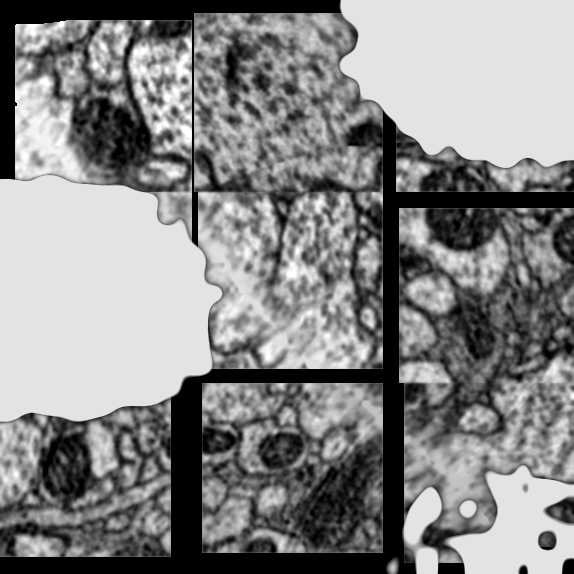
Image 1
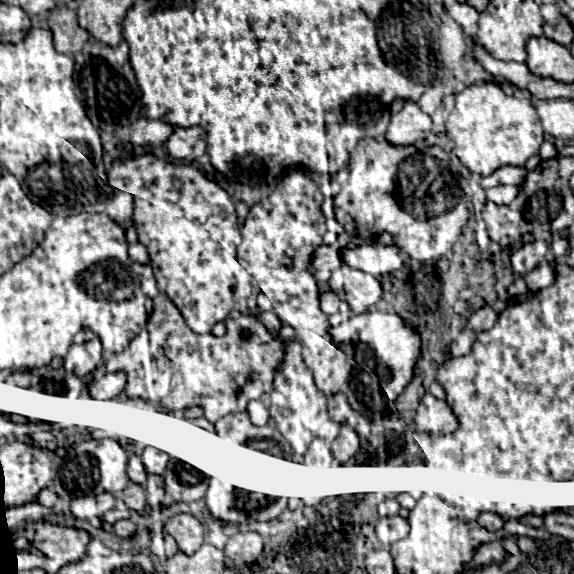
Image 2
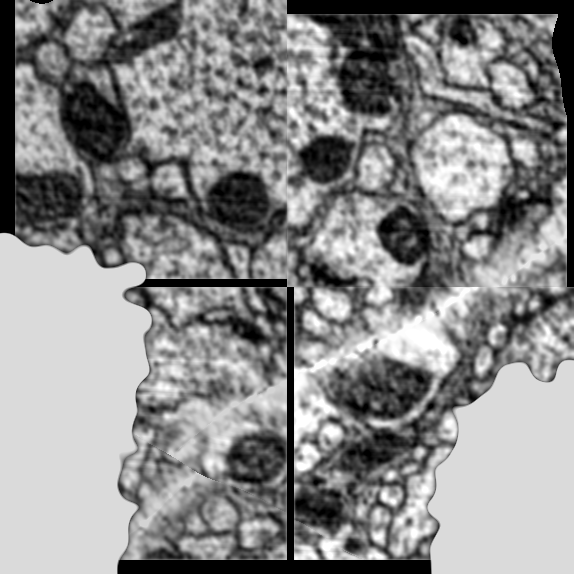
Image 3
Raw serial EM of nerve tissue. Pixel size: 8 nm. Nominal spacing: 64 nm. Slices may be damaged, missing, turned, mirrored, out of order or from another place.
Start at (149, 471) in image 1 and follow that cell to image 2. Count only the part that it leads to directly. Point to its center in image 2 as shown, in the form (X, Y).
(157, 492)

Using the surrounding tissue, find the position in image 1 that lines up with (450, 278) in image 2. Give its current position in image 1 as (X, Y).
(498, 323)

